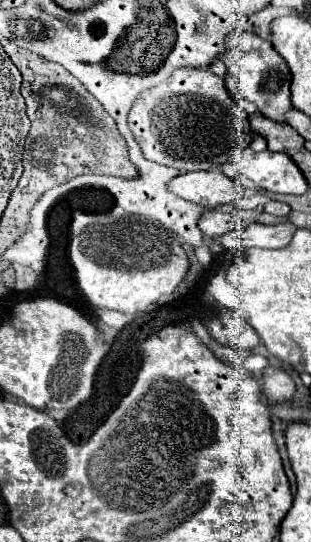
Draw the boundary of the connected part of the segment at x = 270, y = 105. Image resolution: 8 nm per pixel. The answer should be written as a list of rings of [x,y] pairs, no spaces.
[[[233,31],[227,37],[227,51],[221,55],[229,75],[235,79],[235,87],[239,89],[241,97],[253,101],[257,109],[275,121],[285,121],[285,111],[291,105],[291,73],[285,65],[285,59],[275,51],[275,47],[249,31]]]

